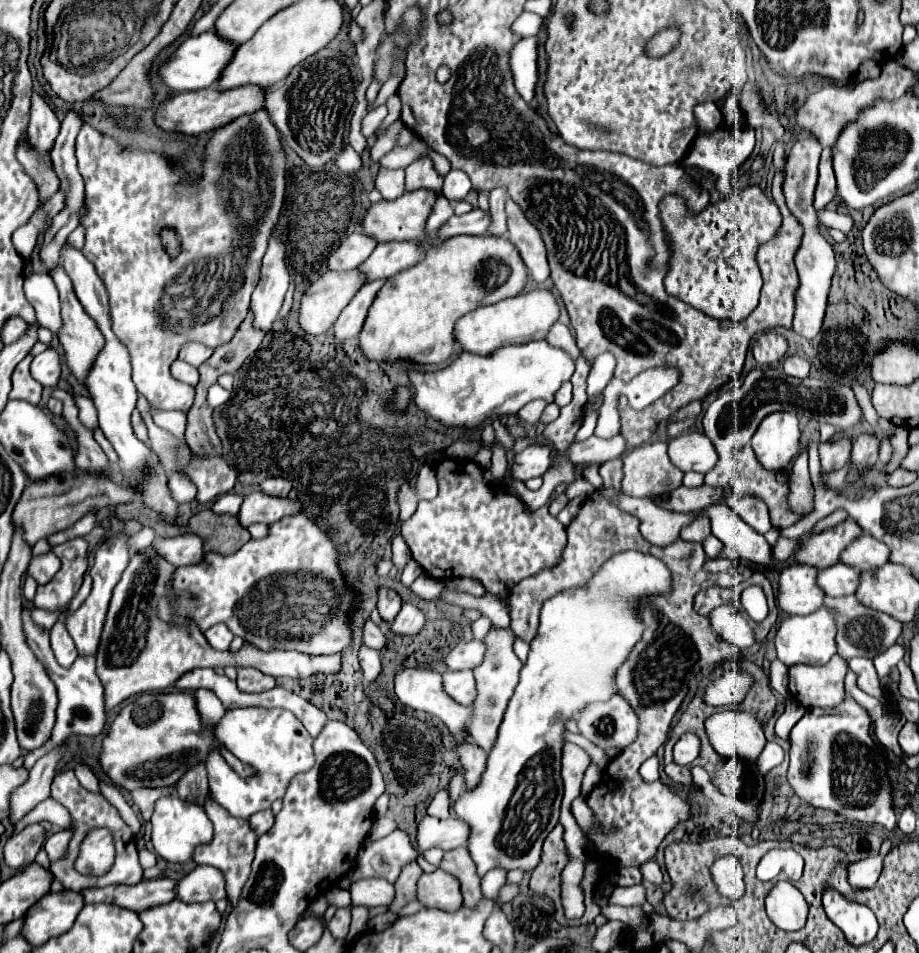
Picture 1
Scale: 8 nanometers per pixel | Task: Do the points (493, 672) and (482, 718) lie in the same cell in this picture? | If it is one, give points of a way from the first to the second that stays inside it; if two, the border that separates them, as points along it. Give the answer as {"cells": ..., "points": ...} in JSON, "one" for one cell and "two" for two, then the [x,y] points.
{"cells":"one","points":[[484,695]]}

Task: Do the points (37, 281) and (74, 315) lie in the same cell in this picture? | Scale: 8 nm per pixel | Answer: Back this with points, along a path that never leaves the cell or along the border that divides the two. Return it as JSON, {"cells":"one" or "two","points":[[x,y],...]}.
{"cells":"two","points":[[50,273],[50,275],[53,277],[55,286],[57,287],[59,293],[60,311],[62,318],[62,326],[59,332],[57,332],[56,336]]}

